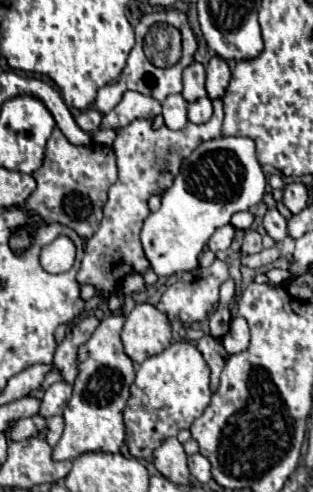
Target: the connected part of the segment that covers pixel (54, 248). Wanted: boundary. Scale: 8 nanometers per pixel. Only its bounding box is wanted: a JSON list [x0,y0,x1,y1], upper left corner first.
[40,235,76,273]

